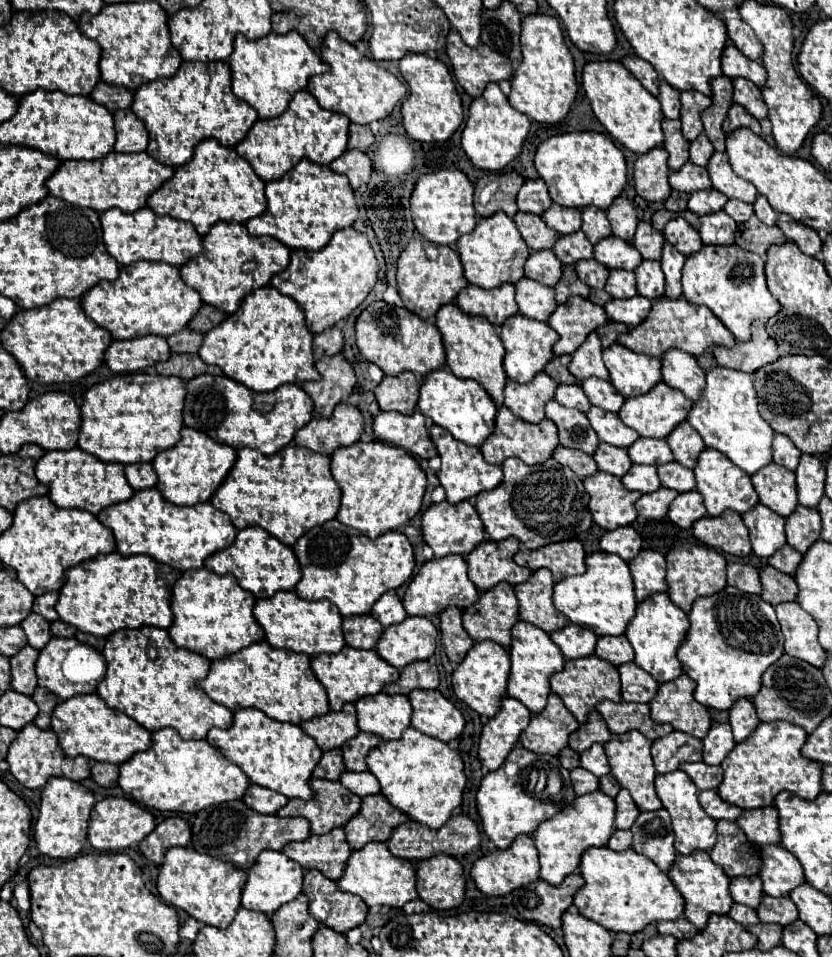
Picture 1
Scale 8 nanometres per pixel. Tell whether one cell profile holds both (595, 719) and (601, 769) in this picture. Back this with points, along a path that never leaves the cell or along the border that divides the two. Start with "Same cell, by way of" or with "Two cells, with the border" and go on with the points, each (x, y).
Two cells, with the border (581, 754), (590, 749), (592, 745), (604, 745)

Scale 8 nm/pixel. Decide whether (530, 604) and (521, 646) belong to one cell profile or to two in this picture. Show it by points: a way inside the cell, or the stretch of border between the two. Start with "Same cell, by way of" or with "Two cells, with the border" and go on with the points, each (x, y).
Two cells, with the border (519, 620), (531, 623), (536, 627), (540, 627), (540, 629), (544, 629), (546, 633), (550, 634)

